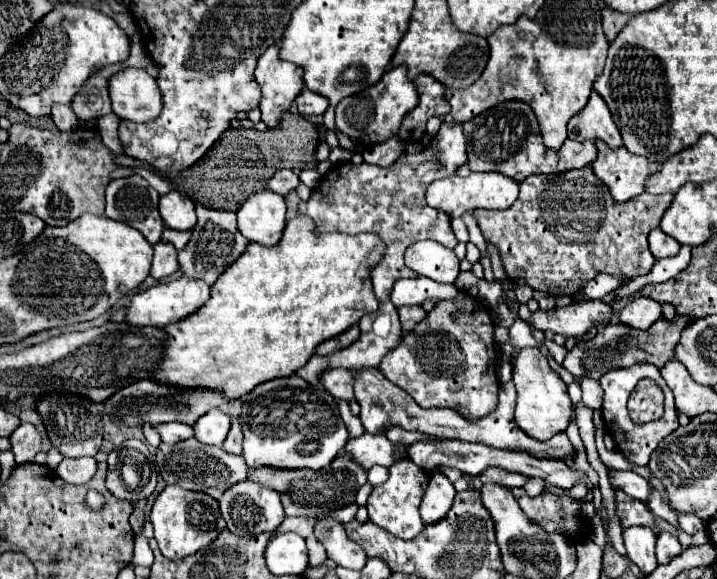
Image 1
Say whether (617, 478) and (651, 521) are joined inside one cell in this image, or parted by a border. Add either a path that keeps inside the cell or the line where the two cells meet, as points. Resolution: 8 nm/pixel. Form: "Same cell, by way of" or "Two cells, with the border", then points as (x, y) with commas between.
Two cells, with the border (614, 489), (620, 488), (631, 498), (646, 502)

